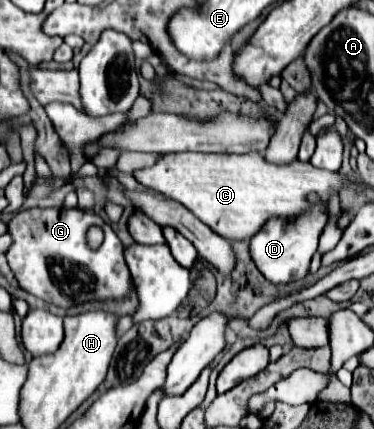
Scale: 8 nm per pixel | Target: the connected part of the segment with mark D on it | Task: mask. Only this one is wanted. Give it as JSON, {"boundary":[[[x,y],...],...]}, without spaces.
{"boundary":[[[315,212],[315,216],[303,216],[303,220],[291,220],[291,224],[287,224],[287,220],[271,220],[271,224],[263,226],[249,240],[249,252],[259,272],[269,282],[275,284],[287,284],[305,278],[309,274],[309,262],[317,250],[317,242],[325,228],[325,222],[327,222],[327,212]]]}

